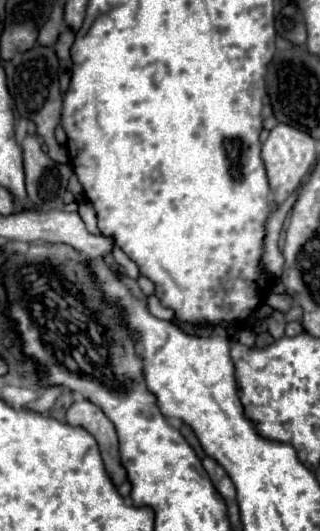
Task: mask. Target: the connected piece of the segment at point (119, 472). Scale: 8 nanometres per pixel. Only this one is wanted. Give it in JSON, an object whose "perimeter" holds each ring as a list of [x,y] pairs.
{"perimeter":[[[77,400],[67,410],[67,422],[71,426],[81,426],[87,432],[91,432],[91,436],[95,436],[103,462],[105,462],[105,468],[107,468],[113,484],[121,486],[127,480],[127,470],[123,468],[123,464],[119,460],[119,446],[115,440],[117,434],[115,434],[111,420],[105,416],[105,412],[89,400]]]}

